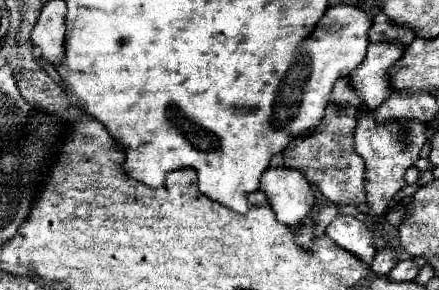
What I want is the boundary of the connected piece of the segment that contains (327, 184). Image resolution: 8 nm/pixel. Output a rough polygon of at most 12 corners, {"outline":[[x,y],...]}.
{"outline":[[332,104],[284,150],[326,200],[362,204],[356,108]]}

